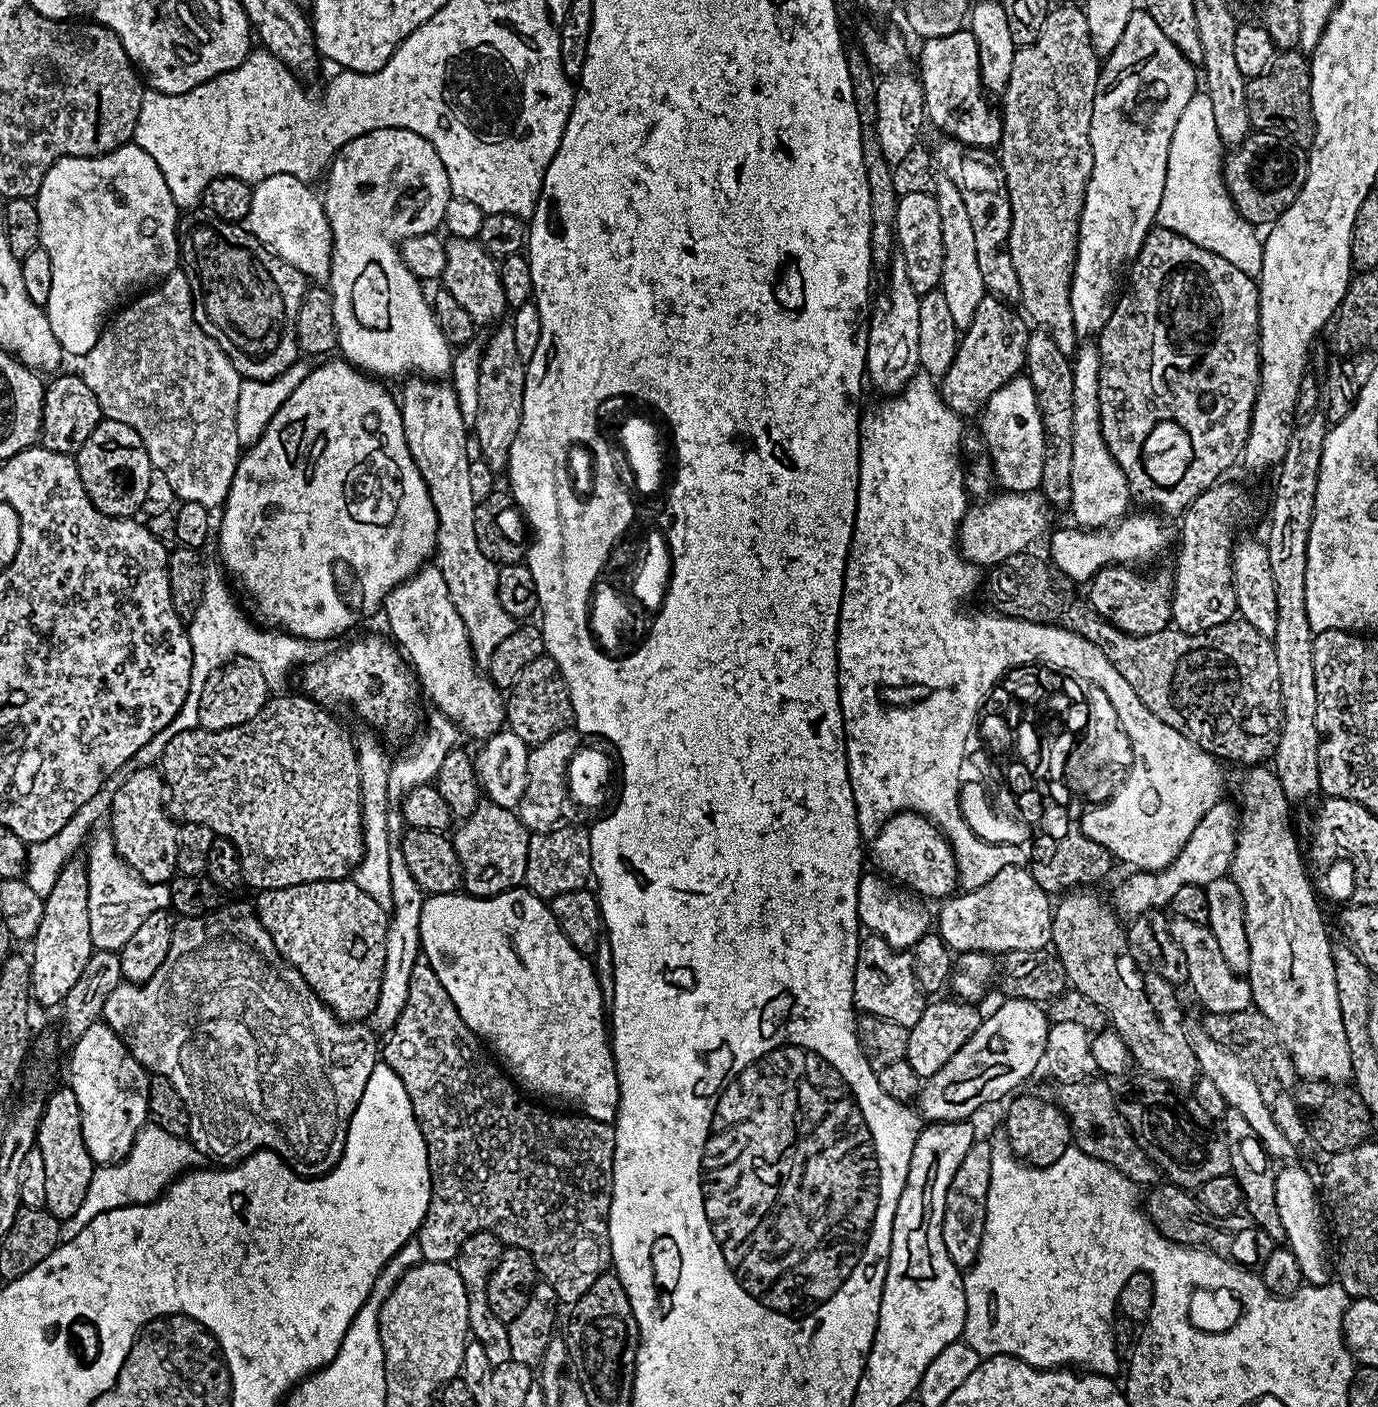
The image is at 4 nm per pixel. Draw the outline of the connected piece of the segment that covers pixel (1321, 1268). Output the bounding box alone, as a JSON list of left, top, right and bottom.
[1274,1164,1330,1284]

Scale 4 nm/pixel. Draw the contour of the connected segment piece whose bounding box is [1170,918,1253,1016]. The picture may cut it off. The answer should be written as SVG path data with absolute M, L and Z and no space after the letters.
M1176 918L1170 923L1170 934L1186 954L1187 987L1192 988L1193 994L1208 1007L1209 1013L1217 1012L1229 1016L1235 1012L1247 1012L1253 1007L1252 991L1247 979L1226 966L1222 950L1218 950L1218 942L1214 942L1214 934L1207 924Z

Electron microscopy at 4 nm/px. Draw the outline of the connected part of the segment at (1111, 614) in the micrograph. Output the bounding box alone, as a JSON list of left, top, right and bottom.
[1087,565,1175,636]

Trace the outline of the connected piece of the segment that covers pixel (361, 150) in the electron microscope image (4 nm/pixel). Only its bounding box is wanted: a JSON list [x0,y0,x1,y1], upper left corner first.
[322,128,453,378]

